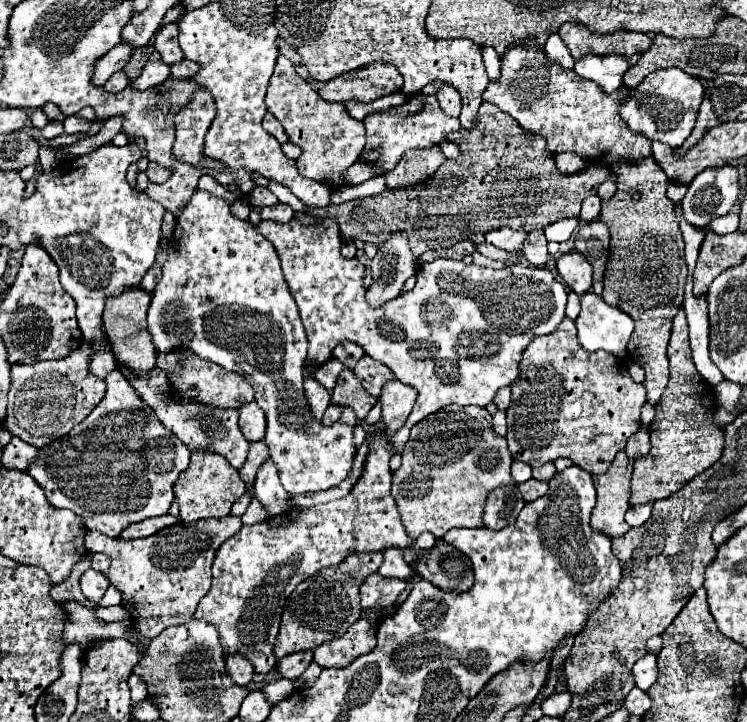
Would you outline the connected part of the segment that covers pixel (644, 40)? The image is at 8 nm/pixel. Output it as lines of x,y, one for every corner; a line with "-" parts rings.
564,23
558,35
562,37
564,45
570,49
574,59
580,59
588,53
632,57
632,55
642,55
652,45
652,39
644,33
620,29
616,33
602,35
602,33
592,33
590,29
584,29
584,25
576,23

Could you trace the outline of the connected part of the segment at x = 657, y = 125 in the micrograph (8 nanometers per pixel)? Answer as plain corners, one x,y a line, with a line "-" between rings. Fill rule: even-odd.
660,69
650,73
636,89
628,91
628,99
620,107
620,115
632,131
640,131
652,141
658,139
670,147
680,147
696,125
702,95
704,87
696,77
690,77
682,69

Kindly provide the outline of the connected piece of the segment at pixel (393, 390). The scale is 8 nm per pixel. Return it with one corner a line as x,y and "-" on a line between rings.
392,379
384,385
380,393
380,405
382,405
382,421
386,425
388,435
394,435
406,423
416,397
418,397
416,389
404,385
398,379

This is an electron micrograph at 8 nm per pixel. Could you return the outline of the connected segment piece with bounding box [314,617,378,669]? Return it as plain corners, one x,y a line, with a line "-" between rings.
362,617
360,621
356,621
356,625
350,627
350,633
346,633
344,637
326,641
324,645
316,647
314,663
322,665
324,669
348,667
354,657
370,653
376,647
376,629
378,625
374,621

